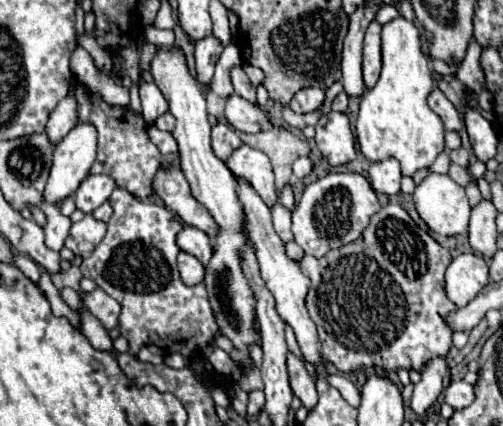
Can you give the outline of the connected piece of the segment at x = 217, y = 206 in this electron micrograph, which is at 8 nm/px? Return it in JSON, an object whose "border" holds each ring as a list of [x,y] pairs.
{"border":[[[158,48],[158,54],[152,60],[152,76],[160,92],[170,104],[170,114],[176,118],[176,128],[172,136],[178,142],[178,152],[182,158],[182,172],[190,184],[192,196],[202,202],[208,212],[214,216],[214,220],[220,226],[220,234],[214,238],[214,256],[210,264],[206,266],[206,276],[204,284],[208,290],[208,298],[212,304],[212,310],[216,314],[216,322],[220,332],[232,340],[234,352],[230,358],[242,366],[244,370],[252,368],[252,358],[248,354],[248,344],[260,342],[260,336],[252,330],[252,318],[256,314],[256,300],[254,294],[248,286],[248,280],[244,278],[240,270],[240,258],[238,258],[238,248],[248,242],[248,236],[242,228],[244,214],[242,206],[238,202],[238,182],[234,174],[226,168],[226,164],[216,158],[210,146],[210,122],[206,118],[206,100],[196,86],[194,78],[190,76],[190,70],[186,66],[182,50],[168,50],[168,48]]]}

